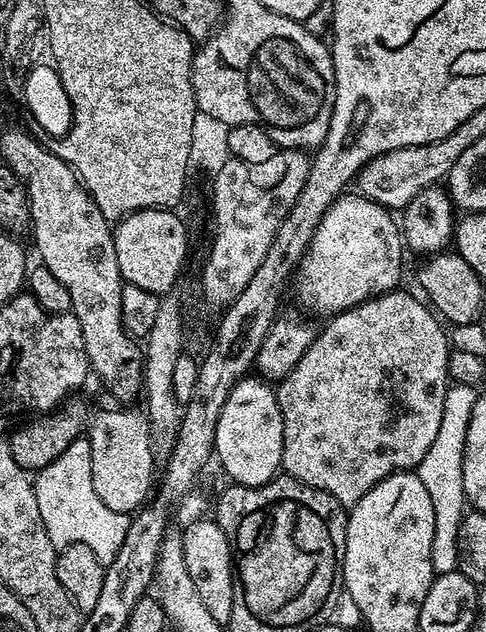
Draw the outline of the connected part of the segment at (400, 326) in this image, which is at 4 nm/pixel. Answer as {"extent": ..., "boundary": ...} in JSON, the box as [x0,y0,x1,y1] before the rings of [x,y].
{"extent":[275,290,451,506],"boundary":[[[402,290],[384,292],[382,296],[373,296],[370,300],[364,300],[359,306],[348,308],[345,312],[338,312],[328,321],[325,329],[318,331],[313,337],[311,346],[303,358],[299,358],[299,366],[291,370],[275,388],[277,405],[283,414],[283,454],[281,455],[281,468],[294,480],[303,482],[312,488],[318,488],[329,492],[346,506],[352,506],[367,494],[383,478],[387,478],[392,472],[408,472],[416,469],[419,462],[423,462],[423,454],[427,454],[431,442],[435,442],[435,433],[443,423],[443,398],[447,394],[451,383],[449,378],[449,354],[451,345],[445,337],[442,321],[436,311],[424,299],[416,300],[408,296]]]}

